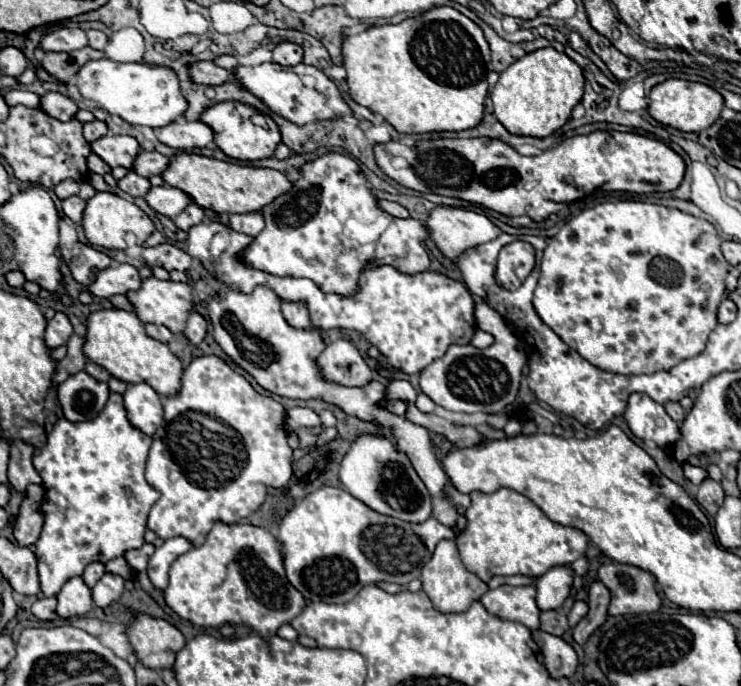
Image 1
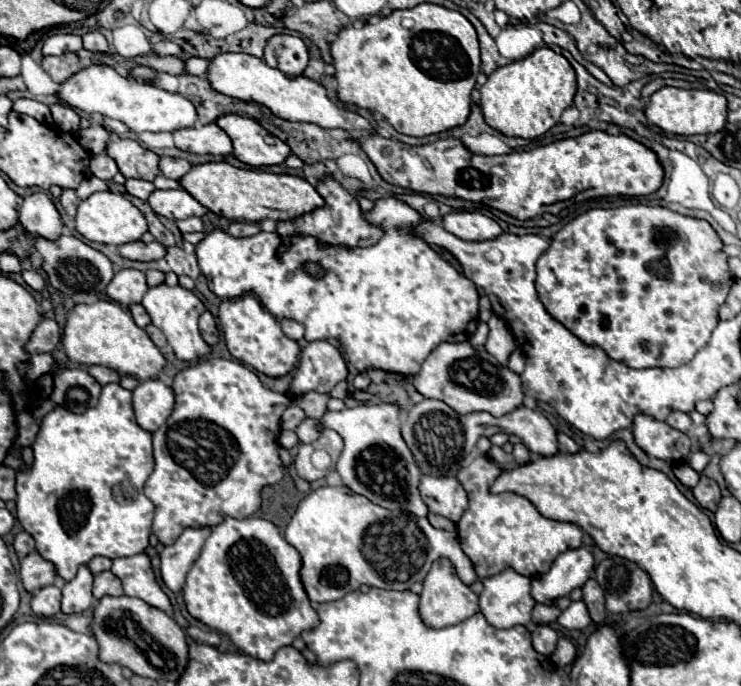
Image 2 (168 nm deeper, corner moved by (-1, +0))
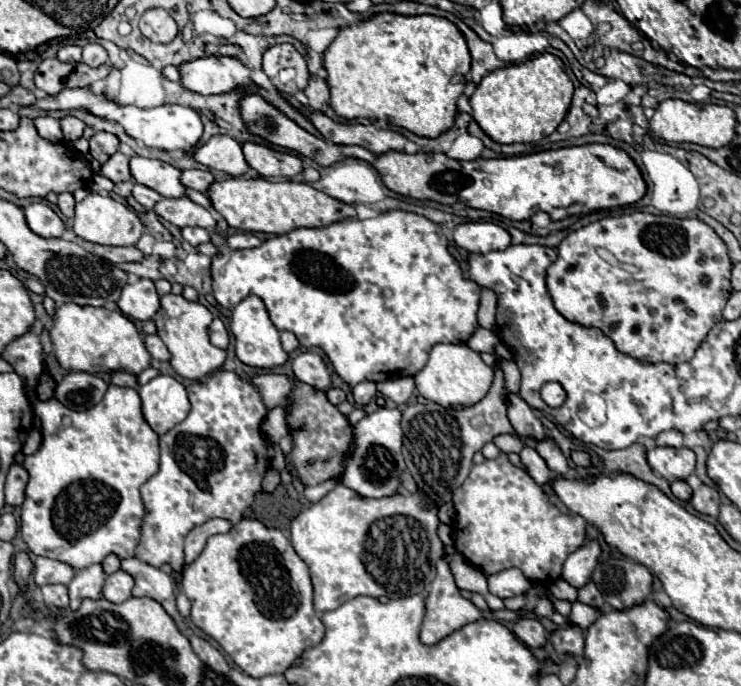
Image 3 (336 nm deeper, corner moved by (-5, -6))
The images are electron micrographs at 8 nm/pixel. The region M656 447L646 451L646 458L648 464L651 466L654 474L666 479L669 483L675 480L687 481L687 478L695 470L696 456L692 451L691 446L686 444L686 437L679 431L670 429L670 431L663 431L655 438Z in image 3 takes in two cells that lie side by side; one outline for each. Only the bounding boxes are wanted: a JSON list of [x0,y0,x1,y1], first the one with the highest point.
[[655,429,686,448],[646,446,696,483]]

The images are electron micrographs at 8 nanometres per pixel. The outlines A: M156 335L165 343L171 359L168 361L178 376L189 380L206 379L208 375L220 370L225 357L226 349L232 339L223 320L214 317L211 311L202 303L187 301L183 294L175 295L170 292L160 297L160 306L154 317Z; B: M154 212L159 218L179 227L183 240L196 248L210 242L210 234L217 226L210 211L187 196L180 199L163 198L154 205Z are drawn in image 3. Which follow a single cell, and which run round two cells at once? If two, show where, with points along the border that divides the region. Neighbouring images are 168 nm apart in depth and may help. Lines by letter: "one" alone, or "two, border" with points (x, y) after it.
A: two, border (214, 317), (208, 326), (208, 337), (213, 344), (225, 350)
B: two, border (180, 229), (185, 226), (201, 226), (210, 233)

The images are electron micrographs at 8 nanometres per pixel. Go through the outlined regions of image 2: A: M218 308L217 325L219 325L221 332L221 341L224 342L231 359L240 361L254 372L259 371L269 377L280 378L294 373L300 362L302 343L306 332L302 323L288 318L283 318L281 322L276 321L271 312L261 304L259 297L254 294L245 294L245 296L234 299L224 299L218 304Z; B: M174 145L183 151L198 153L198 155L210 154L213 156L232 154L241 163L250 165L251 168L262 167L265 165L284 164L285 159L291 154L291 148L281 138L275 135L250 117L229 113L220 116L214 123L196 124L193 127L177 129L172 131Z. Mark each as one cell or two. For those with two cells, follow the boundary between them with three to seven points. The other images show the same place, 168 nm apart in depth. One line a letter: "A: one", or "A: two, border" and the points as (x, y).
A: two, border (280, 322), (280, 328), (289, 337), (301, 343)
B: two, border (214, 123), (230, 140), (232, 153)

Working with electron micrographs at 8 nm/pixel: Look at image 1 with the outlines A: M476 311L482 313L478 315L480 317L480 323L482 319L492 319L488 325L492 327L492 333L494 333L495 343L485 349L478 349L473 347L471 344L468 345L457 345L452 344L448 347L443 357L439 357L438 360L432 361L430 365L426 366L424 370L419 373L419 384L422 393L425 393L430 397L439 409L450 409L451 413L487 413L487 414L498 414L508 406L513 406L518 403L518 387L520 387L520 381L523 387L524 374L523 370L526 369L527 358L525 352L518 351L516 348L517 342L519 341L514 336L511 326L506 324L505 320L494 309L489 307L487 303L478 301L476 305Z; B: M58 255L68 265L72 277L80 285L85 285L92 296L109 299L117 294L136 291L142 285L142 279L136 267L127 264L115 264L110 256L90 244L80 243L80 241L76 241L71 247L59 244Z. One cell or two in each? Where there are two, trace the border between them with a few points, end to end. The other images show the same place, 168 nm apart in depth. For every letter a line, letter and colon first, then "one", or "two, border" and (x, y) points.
A: one
B: two, border (114, 263), (104, 268), (95, 277), (93, 283), (87, 287)

